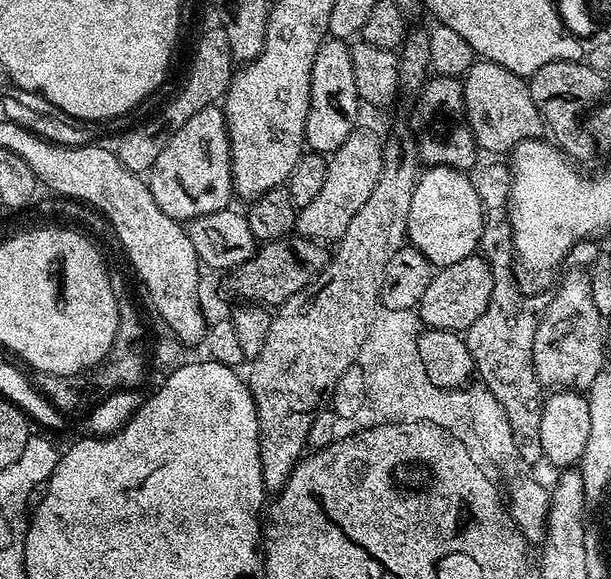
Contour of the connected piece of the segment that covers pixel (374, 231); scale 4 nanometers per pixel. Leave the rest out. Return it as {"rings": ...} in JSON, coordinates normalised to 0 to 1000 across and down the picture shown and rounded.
{"rings":[[[648,212],[627,242],[628,269],[625,271],[625,299],[619,299],[619,320],[612,320],[612,333],[592,352],[592,361],[579,368],[573,389],[566,389],[566,402],[548,421],[547,439],[537,456],[481,513],[475,513],[445,544],[442,575],[435,575],[435,596],[411,622],[404,636],[403,660],[412,677],[412,691],[419,701],[422,741],[426,743],[426,794],[429,796],[429,831],[440,850],[457,851],[478,812],[486,807],[506,777],[504,750],[511,722],[525,708],[534,684],[545,665],[573,637],[589,617],[589,604],[602,580],[602,563],[619,537],[622,494],[632,472],[632,458],[638,458],[638,444],[663,425],[671,375],[671,347],[681,325],[682,307],[691,294],[684,233],[661,212]]]}

